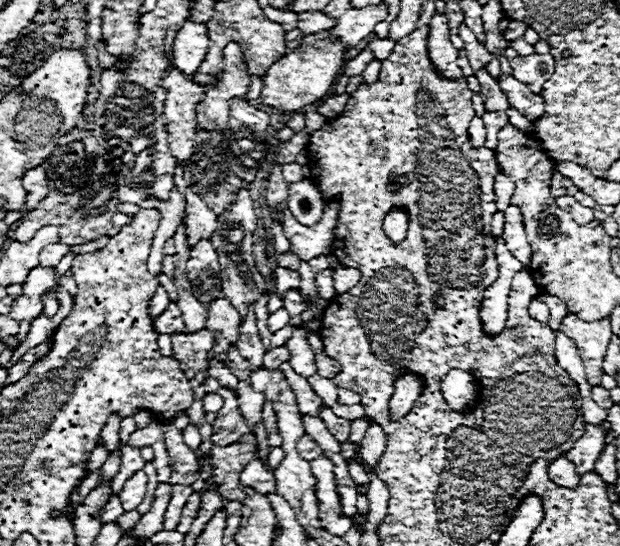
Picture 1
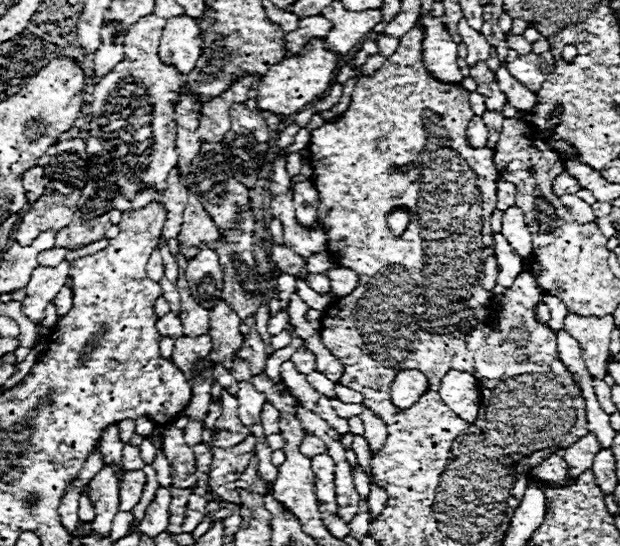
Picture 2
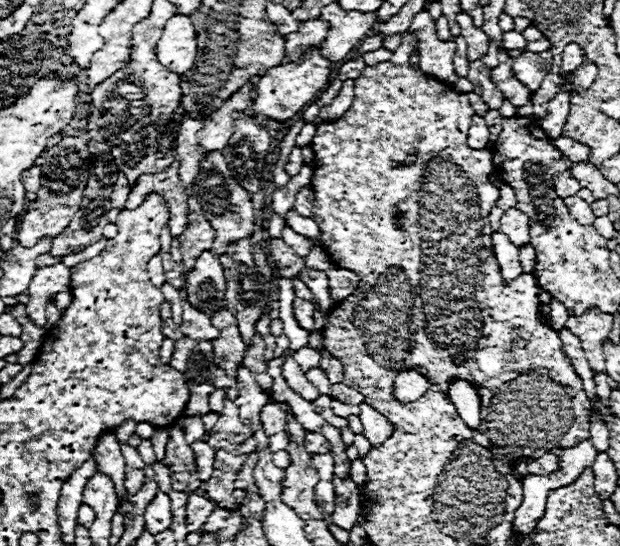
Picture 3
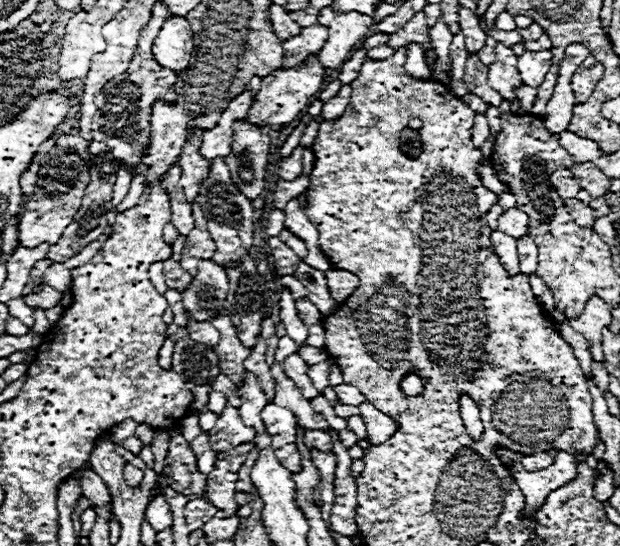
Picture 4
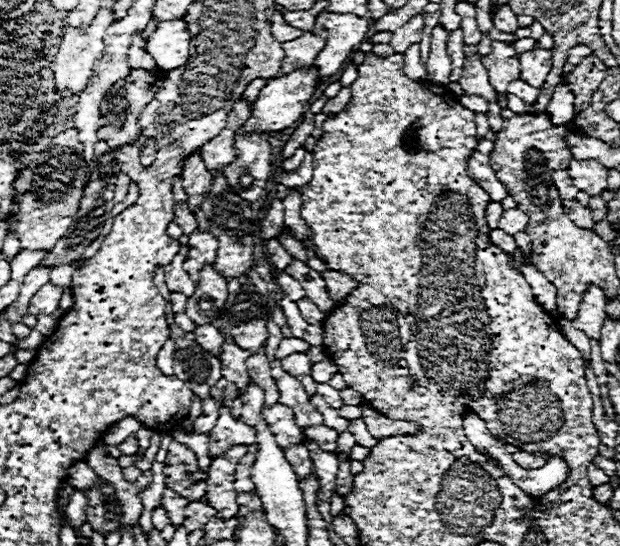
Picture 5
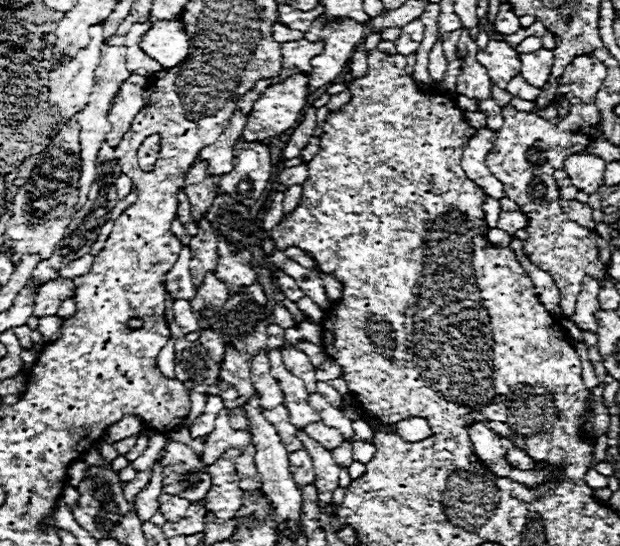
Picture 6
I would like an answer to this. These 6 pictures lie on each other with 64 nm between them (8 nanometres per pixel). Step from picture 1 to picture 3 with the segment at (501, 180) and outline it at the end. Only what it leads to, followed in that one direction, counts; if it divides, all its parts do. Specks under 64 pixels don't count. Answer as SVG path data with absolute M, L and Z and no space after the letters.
M500 184L500 186L502 186L500 188L500 198L498 198L496 206L502 208L502 210L508 210L508 208L514 206L514 190L512 190L512 186L506 186L506 184Z

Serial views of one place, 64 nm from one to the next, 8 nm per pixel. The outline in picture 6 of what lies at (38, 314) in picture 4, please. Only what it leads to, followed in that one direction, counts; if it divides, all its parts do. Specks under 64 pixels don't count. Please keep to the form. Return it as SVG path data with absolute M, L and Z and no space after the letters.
M40 316L38 318L38 330L46 338L46 342L56 340L56 336L60 332L60 324L62 324L62 320L58 316Z

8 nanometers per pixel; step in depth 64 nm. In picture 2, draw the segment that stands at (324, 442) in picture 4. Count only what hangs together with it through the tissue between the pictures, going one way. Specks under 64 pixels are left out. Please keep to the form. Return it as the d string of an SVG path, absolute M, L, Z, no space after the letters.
M306 434L304 440L302 440L302 444L300 444L300 452L302 452L304 456L312 458L312 456L324 454L324 452L326 452L326 446L324 446L324 442L320 442L320 438L316 438L316 436L312 436L312 434Z

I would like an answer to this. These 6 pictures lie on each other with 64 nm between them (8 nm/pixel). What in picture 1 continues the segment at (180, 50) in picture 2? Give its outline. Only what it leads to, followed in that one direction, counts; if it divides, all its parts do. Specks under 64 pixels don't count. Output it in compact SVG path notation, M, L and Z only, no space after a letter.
M188 20L172 42L172 64L192 76L208 52L208 30L204 24Z

